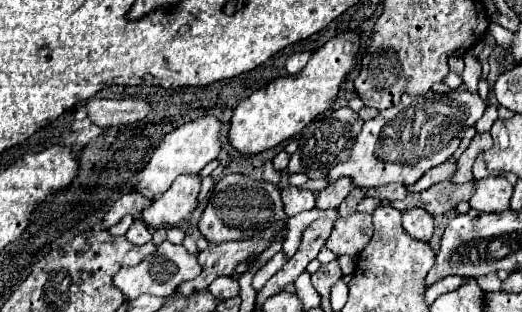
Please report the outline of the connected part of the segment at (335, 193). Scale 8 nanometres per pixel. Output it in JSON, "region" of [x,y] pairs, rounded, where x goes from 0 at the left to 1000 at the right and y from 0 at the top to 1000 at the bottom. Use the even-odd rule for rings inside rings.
{"region":[[[653,571],[638,590],[630,590],[623,609],[615,609],[607,622],[607,641],[603,641],[603,660],[615,667],[615,673],[626,673],[626,667],[649,667],[649,654],[665,635],[665,622],[676,609],[676,577],[669,571]]]}

